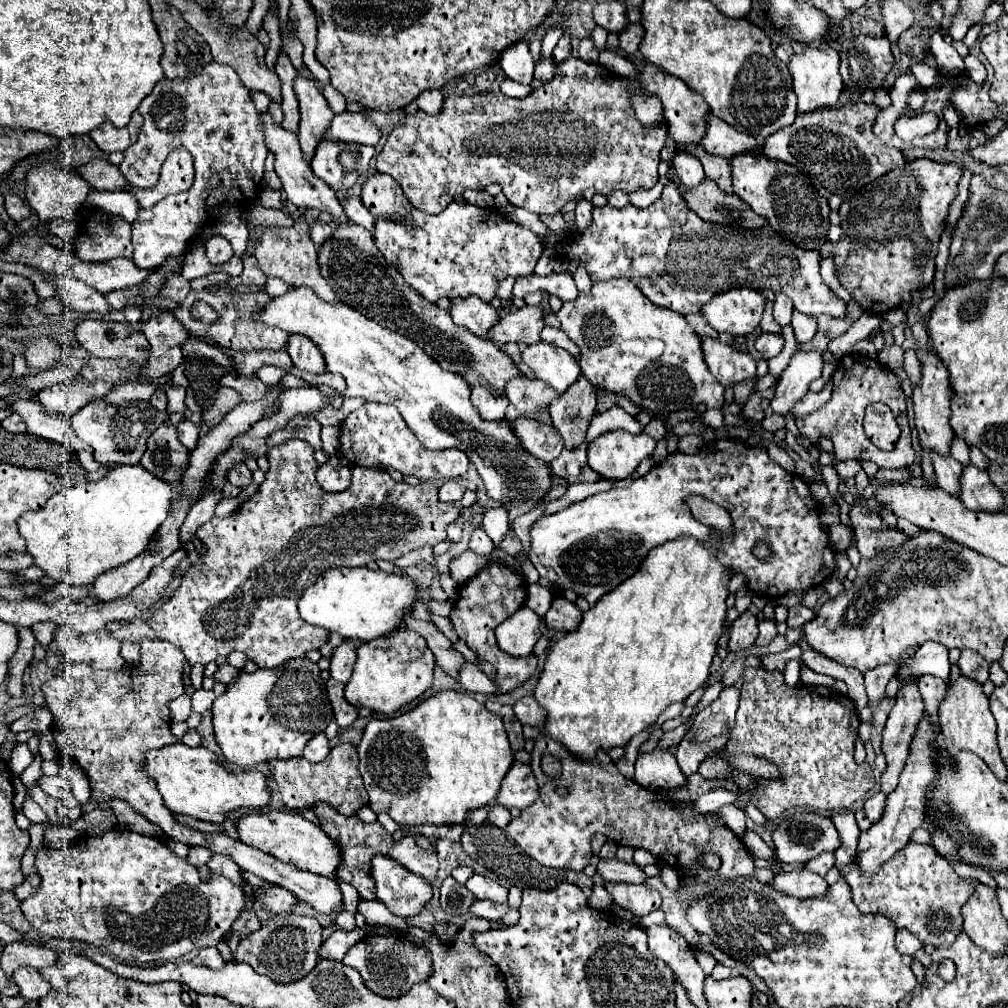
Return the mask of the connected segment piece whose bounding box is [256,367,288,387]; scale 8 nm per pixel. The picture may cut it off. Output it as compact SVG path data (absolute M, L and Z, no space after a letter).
M262 367L262 371L258 371L256 373L256 377L258 379L262 379L266 385L276 385L280 379L282 379L282 375L286 375L288 371L280 371L278 367Z

